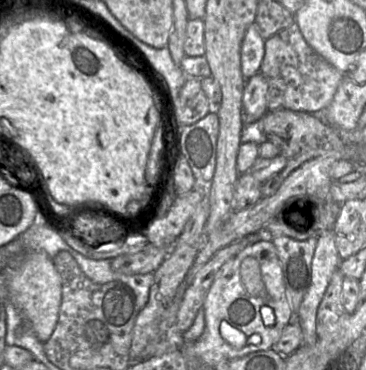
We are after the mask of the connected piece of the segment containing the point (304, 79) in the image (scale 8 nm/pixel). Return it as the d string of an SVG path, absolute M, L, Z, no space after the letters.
M296 22L265 40L260 73L269 85L283 93L283 107L310 114L325 110L345 74L316 53L306 42Z

